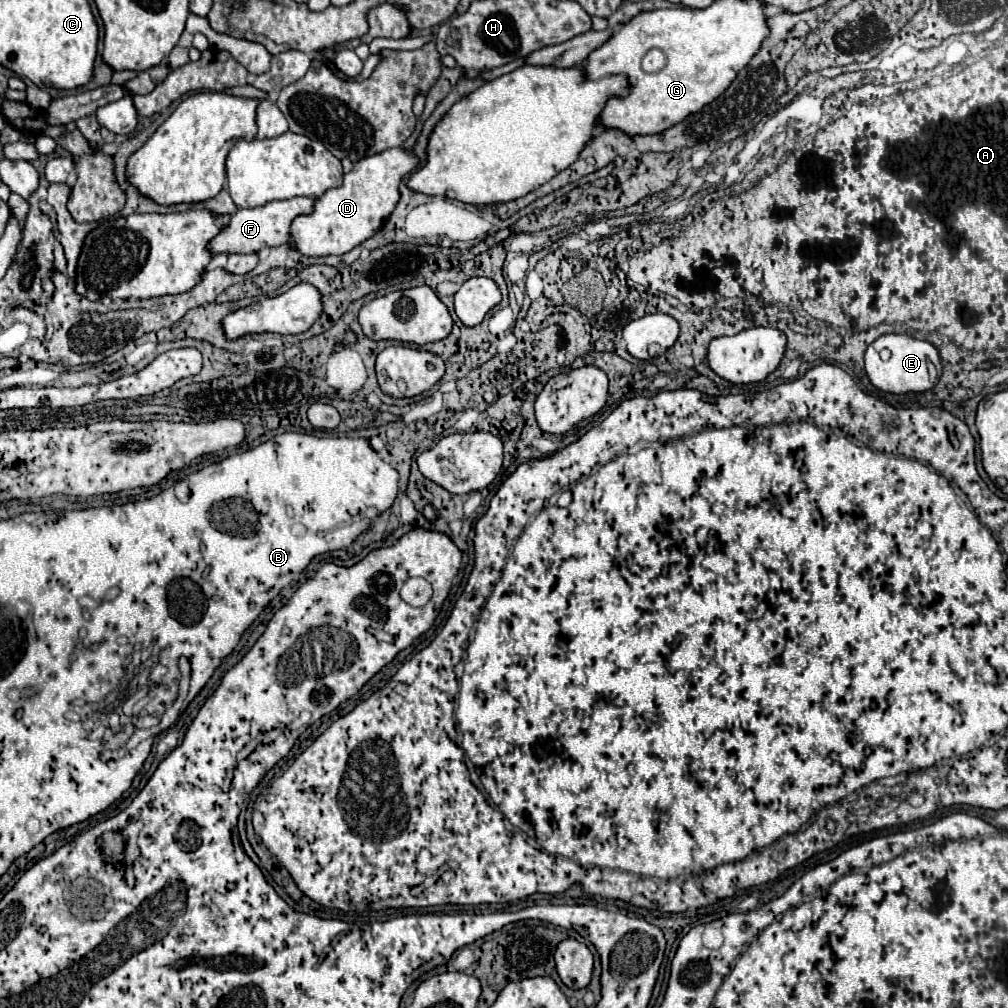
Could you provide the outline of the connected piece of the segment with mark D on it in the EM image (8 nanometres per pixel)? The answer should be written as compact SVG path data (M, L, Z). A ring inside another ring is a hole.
M401 147L359 159L355 167L345 175L341 187L325 191L315 199L311 213L303 213L293 219L289 245L307 257L345 255L383 227L399 201L401 179L411 173L417 163L419 159Z

